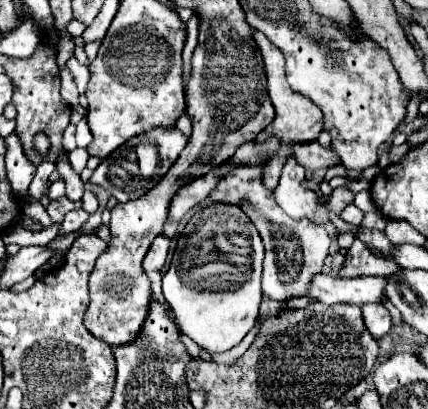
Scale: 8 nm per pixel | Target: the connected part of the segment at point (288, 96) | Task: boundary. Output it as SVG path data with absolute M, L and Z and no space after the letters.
M253 32L253 38L257 42L257 46L261 48L261 54L263 54L263 60L265 60L265 72L267 72L267 90L269 90L269 98L275 106L275 120L257 136L257 142L263 142L267 138L279 138L281 140L281 148L279 148L279 154L273 156L273 160L267 164L265 168L265 186L267 188L275 188L277 182L279 182L279 174L281 174L281 168L285 164L285 160L289 158L291 150L295 144L303 144L303 142L313 142L319 138L319 134L323 132L323 112L305 96L297 94L295 90L291 90L291 86L287 86L287 78L285 78L285 58L283 54L279 54L279 48L275 44L271 44L265 34L259 34L259 32Z

